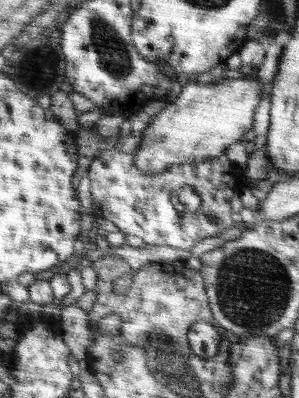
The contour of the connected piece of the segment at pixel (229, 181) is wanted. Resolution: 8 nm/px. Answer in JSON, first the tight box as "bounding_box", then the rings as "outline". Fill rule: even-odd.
{"bounding_box":[83,147,245,250],"outline":[[[118,147],[105,149],[99,156],[93,158],[84,165],[83,174],[88,176],[91,181],[91,196],[93,199],[93,212],[111,220],[117,228],[125,234],[139,236],[148,244],[155,246],[171,246],[171,248],[182,248],[189,250],[203,238],[213,238],[225,230],[235,226],[231,219],[230,202],[245,190],[245,186],[239,181],[243,166],[231,162],[224,154],[215,158],[209,158],[200,162],[185,162],[185,164],[175,164],[169,170],[165,170],[159,176],[147,176],[142,174],[139,168],[133,164],[131,156],[135,155],[135,149],[132,152],[123,152]],[[183,186],[191,186],[201,198],[201,204],[194,212],[178,212],[171,203],[170,197],[174,195]]]}

